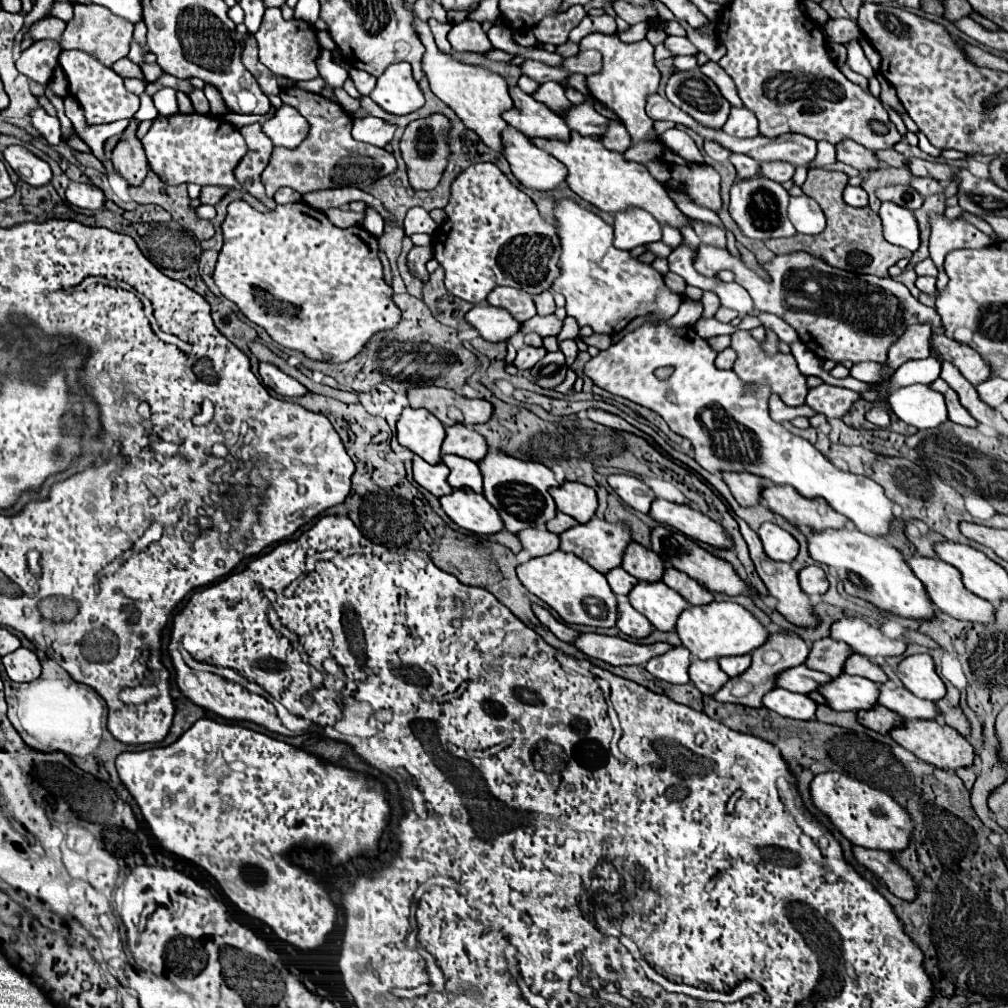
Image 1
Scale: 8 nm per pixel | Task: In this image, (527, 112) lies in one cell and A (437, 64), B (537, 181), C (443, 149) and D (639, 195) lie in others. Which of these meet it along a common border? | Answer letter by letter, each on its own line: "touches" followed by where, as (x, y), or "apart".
A: touches (508, 109)
B: touches (520, 132)
C: apart
D: touches (554, 139)

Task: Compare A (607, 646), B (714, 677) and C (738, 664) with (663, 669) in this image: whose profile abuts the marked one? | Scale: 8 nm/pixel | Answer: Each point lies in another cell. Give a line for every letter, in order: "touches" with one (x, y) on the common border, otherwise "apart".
A: touches (660, 654)
B: touches (688, 669)
C: apart

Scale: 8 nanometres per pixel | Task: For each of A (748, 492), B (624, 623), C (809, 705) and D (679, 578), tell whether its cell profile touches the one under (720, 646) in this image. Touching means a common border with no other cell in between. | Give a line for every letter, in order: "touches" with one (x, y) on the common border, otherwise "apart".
A: apart
B: apart
C: apart
D: touches (701, 604)

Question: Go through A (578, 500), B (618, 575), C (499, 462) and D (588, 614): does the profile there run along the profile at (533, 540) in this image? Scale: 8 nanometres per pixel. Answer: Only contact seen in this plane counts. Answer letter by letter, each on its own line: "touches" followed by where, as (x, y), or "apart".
A: apart
B: apart
C: touches (530, 527)
D: touches (545, 554)

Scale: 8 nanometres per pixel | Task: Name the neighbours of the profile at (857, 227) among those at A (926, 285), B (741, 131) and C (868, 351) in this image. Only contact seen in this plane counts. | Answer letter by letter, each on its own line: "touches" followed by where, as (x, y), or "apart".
A: apart
B: apart
C: touches (832, 265)

